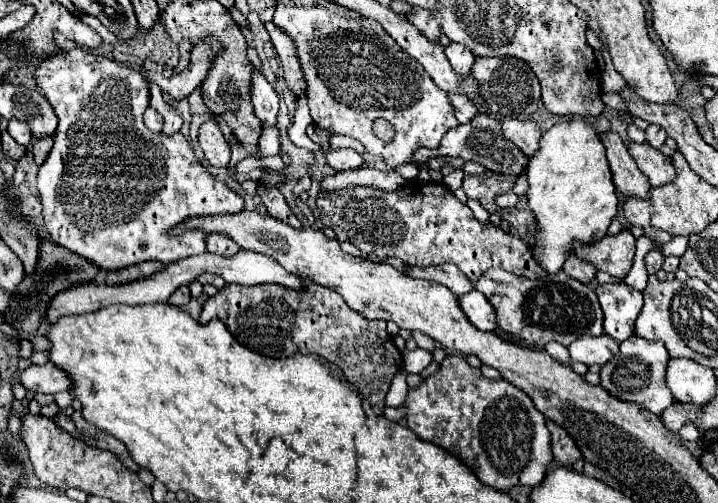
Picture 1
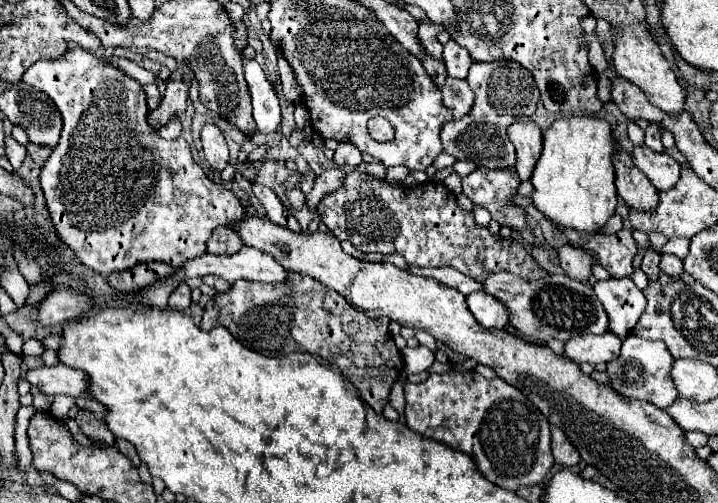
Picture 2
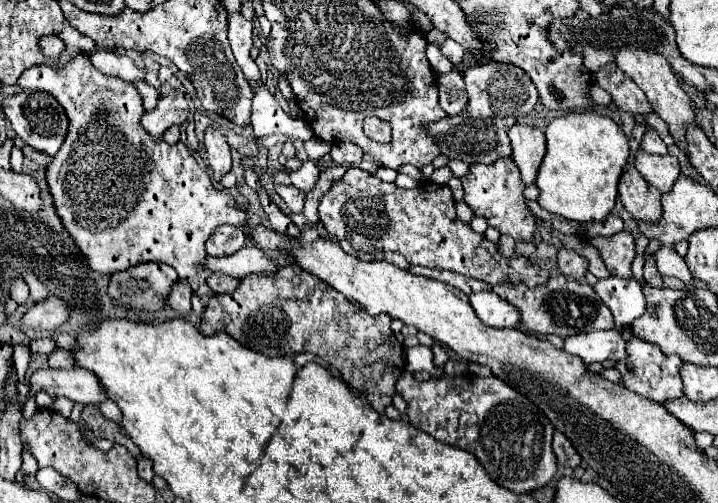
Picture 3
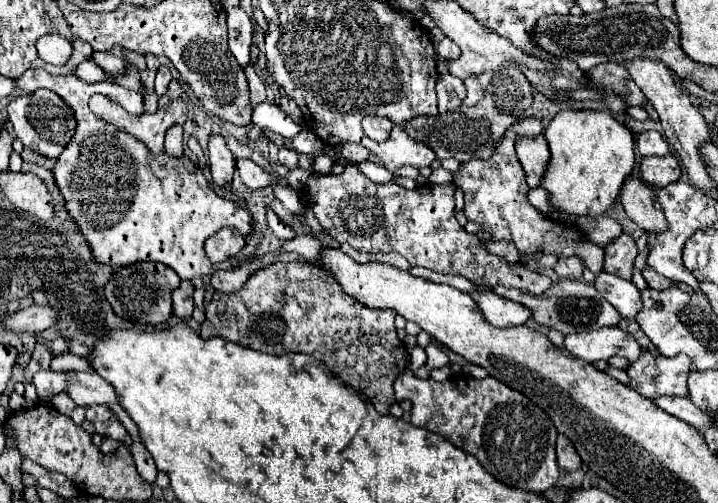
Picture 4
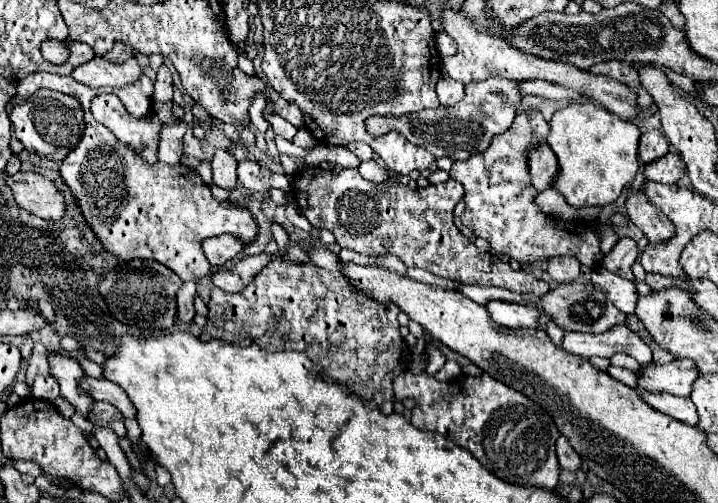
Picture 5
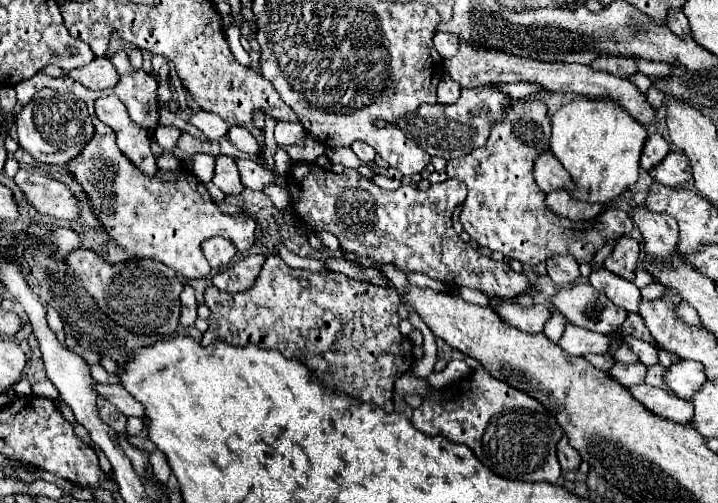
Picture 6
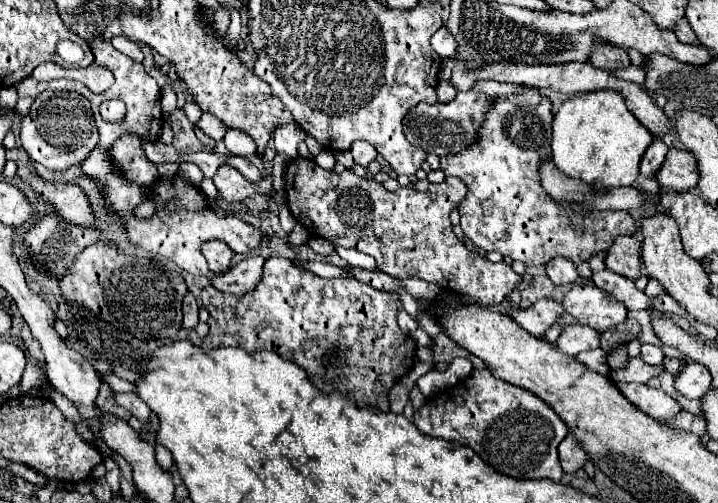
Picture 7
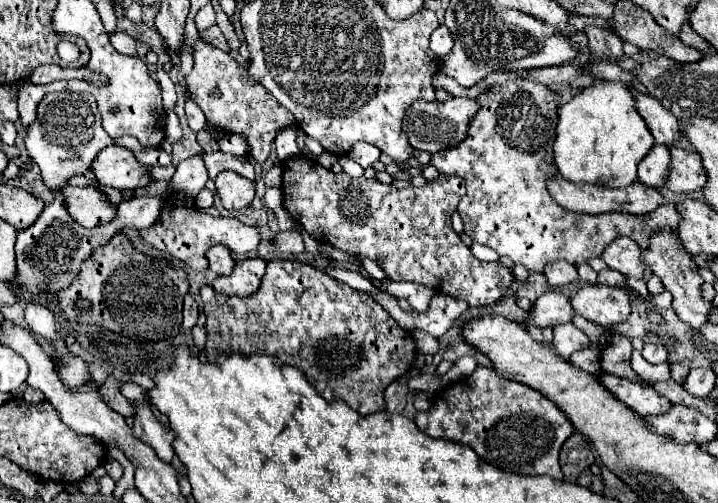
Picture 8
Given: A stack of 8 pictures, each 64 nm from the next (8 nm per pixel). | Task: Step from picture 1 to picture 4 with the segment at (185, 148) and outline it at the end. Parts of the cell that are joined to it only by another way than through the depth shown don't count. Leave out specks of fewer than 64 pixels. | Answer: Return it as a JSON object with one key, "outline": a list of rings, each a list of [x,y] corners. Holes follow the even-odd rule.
{"outline":[[[34,68],[24,72],[24,76],[16,80],[16,86],[26,94],[36,92],[38,88],[48,88],[56,92],[58,96],[62,96],[68,102],[68,106],[72,106],[76,112],[76,120],[78,120],[76,136],[58,158],[58,164],[54,168],[54,178],[62,196],[66,198],[68,214],[80,226],[84,238],[88,240],[92,248],[96,262],[110,264],[110,266],[128,266],[134,262],[152,260],[152,262],[162,262],[170,266],[182,280],[196,280],[212,272],[213,265],[204,254],[204,240],[208,236],[216,234],[222,228],[236,228],[244,238],[252,232],[252,216],[248,214],[248,210],[242,210],[236,206],[236,202],[218,196],[212,190],[204,172],[192,160],[188,160],[186,156],[172,158],[166,154],[150,156],[148,148],[142,142],[134,140],[128,134],[122,134],[120,130],[116,130],[114,126],[106,122],[100,122],[88,108],[88,98],[92,94],[106,94],[112,100],[116,100],[126,112],[140,116],[144,112],[144,94],[140,90],[126,90],[126,88],[106,84],[106,82],[84,84],[74,74],[52,76],[46,70],[34,70]]]}

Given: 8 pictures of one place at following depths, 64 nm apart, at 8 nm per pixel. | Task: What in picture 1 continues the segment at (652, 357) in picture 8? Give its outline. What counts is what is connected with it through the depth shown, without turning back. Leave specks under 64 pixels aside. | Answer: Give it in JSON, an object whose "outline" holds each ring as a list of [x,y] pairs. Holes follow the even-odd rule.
{"outline":[[[608,334],[602,336],[580,336],[568,346],[572,362],[584,362],[586,366],[592,364],[606,364],[618,352],[618,342],[612,340]]]}

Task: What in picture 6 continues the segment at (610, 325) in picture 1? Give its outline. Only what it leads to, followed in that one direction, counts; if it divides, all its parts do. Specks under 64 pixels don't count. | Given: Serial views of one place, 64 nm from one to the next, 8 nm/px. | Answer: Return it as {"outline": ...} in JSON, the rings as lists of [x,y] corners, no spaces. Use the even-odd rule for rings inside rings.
{"outline":[[[594,268],[590,274],[590,284],[606,294],[616,306],[628,310],[628,312],[638,312],[640,306],[640,290],[634,286],[630,280],[620,280],[620,276],[612,276],[606,268]]]}

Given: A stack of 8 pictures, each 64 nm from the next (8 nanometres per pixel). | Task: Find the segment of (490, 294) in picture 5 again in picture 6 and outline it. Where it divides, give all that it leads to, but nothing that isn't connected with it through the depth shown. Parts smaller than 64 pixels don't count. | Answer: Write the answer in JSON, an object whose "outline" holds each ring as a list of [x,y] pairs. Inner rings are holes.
{"outline":[[[460,288],[458,296],[462,296],[462,300],[470,302],[470,304],[478,304],[478,306],[488,306],[490,298],[484,296],[484,292],[480,290],[470,290],[470,288]]]}

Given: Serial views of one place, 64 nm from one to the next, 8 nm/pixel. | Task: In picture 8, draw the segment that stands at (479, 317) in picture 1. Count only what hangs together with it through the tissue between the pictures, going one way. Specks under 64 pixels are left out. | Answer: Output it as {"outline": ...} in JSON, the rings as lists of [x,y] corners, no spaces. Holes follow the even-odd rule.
{"outline":[[[546,292],[542,294],[536,302],[534,302],[534,312],[528,316],[528,322],[532,326],[538,328],[546,328],[546,326],[558,326],[558,324],[566,324],[572,322],[574,314],[572,312],[572,302],[570,296],[562,294],[562,292]]]}

